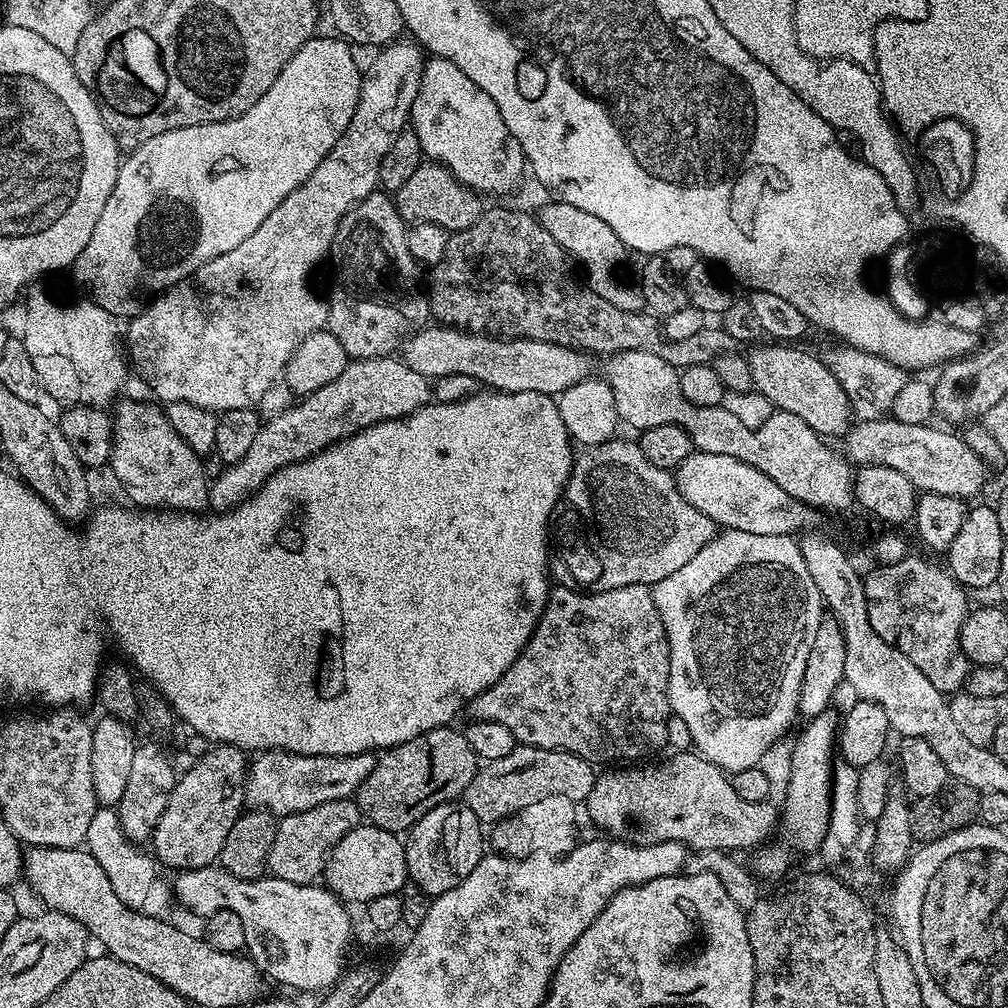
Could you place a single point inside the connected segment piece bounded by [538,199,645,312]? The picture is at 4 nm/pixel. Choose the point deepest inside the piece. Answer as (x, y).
(588, 240)

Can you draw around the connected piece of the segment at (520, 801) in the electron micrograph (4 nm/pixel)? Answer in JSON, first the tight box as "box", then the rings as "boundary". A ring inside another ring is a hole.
{"box":[462,744,597,826],"boundary":[[[529,744],[517,746],[513,752],[506,754],[506,758],[489,760],[474,774],[470,786],[464,791],[462,800],[468,805],[470,810],[485,825],[493,826],[500,820],[520,812],[524,807],[536,803],[540,799],[551,795],[565,795],[575,802],[584,802],[590,794],[591,787],[594,786],[597,773],[593,765],[584,760],[581,756],[575,756],[569,752],[559,752],[558,750],[546,750],[545,748],[535,748]]]}

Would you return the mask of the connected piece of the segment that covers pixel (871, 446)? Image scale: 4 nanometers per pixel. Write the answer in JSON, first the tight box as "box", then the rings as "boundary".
{"box":[842,418,990,502],"boundary":[[[891,418],[882,420],[862,420],[853,423],[842,436],[844,449],[842,455],[849,464],[861,466],[873,464],[874,466],[888,466],[898,470],[903,477],[908,478],[917,493],[933,492],[934,494],[950,494],[954,498],[965,502],[971,501],[971,496],[976,496],[984,488],[988,480],[990,468],[984,464],[982,458],[978,458],[974,451],[964,441],[963,435],[952,432],[943,432],[940,428],[932,428],[931,423],[911,424],[910,422],[898,422]]]}

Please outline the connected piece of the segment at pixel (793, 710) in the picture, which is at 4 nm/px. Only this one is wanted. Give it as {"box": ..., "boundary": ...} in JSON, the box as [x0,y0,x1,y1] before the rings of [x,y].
{"box":[651,530,822,774],"boundary":[[[724,530],[702,550],[698,550],[698,554],[694,554],[694,558],[690,558],[690,562],[686,562],[682,570],[674,570],[670,578],[662,578],[662,582],[651,585],[651,590],[654,606],[658,606],[658,614],[666,630],[670,650],[668,707],[671,715],[685,720],[686,727],[690,730],[692,748],[725,774],[757,767],[761,763],[760,759],[783,738],[784,731],[798,720],[799,691],[802,690],[806,660],[810,656],[815,632],[822,621],[819,615],[816,616],[816,611],[822,608],[820,591],[818,586],[814,586],[814,578],[810,578],[810,570],[806,570],[806,562],[802,562],[799,543],[791,536],[746,534]]]}

